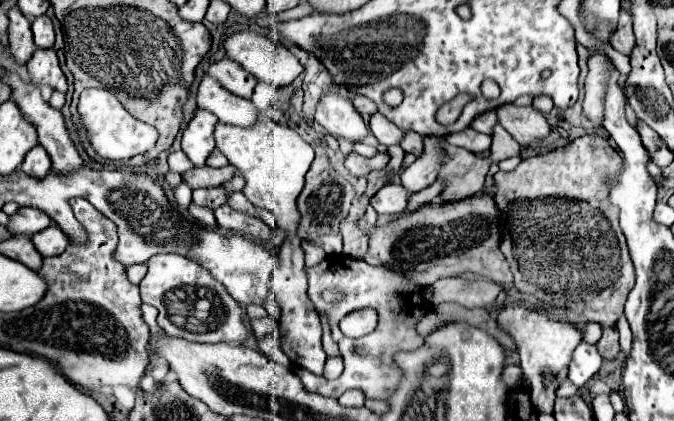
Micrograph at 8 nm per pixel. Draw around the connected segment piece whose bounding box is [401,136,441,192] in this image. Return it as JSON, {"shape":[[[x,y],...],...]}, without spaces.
{"shape":[[[427,136],[423,156],[419,156],[409,168],[403,170],[401,184],[405,188],[409,188],[409,192],[419,192],[435,182],[439,170],[441,170],[441,164],[437,164],[435,136]]]}

